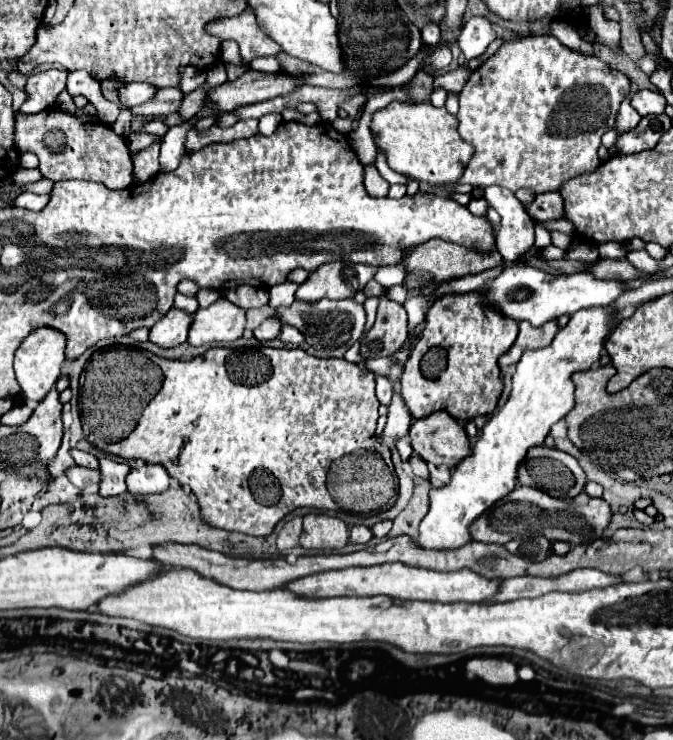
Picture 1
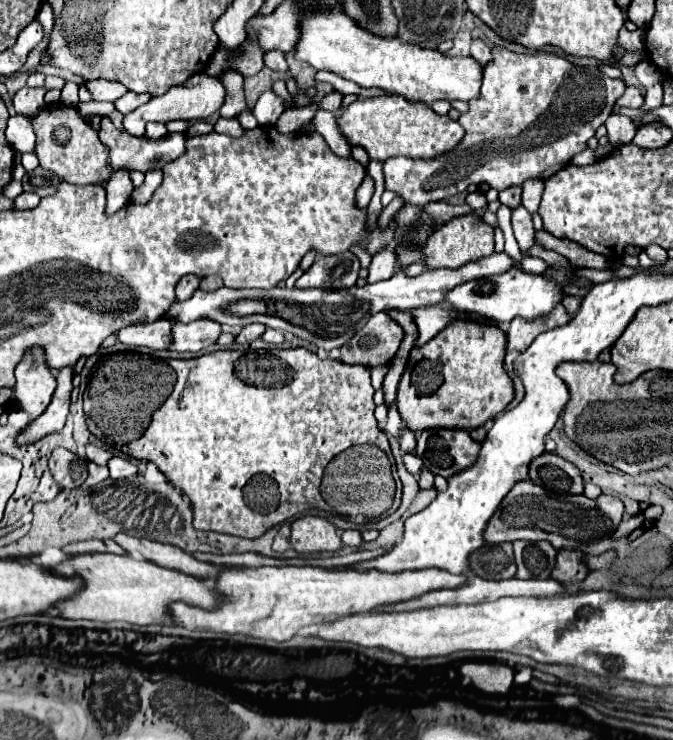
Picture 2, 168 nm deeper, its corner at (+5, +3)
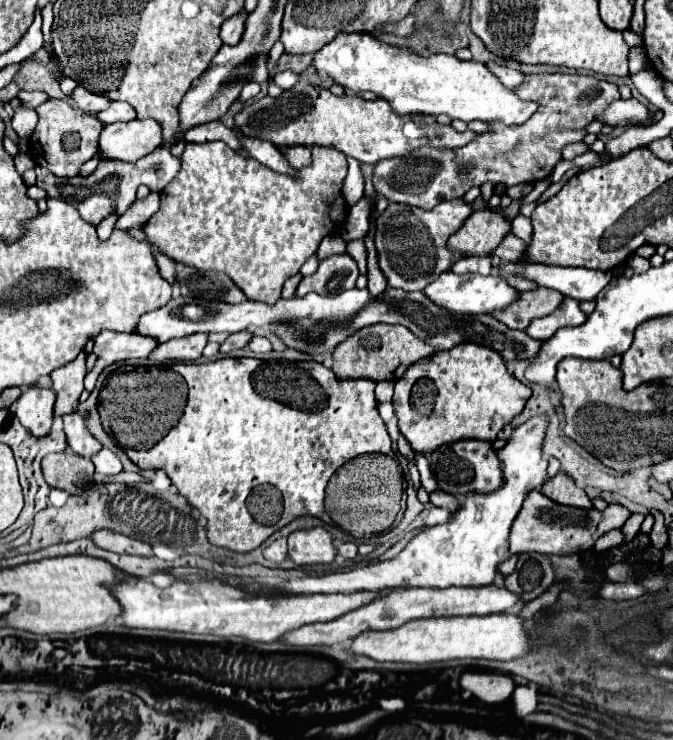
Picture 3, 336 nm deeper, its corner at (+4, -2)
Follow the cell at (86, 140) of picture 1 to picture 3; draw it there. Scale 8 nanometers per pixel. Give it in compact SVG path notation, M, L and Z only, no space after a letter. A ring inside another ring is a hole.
M55 98L37 106L37 114L39 114L39 122L29 142L33 162L41 168L47 168L55 176L65 176L65 178L79 176L81 166L97 154L99 134L103 124L97 118L89 114L81 114L75 108L71 108L67 102Z

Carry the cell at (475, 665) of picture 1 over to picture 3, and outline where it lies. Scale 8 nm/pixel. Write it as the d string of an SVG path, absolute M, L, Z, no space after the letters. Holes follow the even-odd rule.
M463 672L459 682L461 688L469 690L485 704L501 704L509 700L515 688L513 678L501 672Z

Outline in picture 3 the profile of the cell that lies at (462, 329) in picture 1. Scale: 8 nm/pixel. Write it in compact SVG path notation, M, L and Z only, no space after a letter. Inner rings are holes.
M457 344L451 350L435 352L433 356L423 358L423 362L425 364L411 364L407 368L405 376L395 382L393 394L393 408L399 420L399 432L407 438L415 452L431 452L441 444L449 444L463 438L493 442L497 432L523 410L525 402L531 396L531 388L511 376L501 356L497 356L497 352L489 350L483 344Z

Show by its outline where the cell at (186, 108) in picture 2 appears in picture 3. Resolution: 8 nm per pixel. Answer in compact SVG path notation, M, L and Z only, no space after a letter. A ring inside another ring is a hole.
M153 118L113 122L105 126L99 136L101 158L117 158L125 162L139 160L163 142L161 134L163 126Z

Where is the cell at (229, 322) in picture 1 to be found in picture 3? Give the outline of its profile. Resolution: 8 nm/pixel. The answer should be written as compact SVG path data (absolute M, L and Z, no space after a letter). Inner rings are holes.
M189 334L185 338L173 338L165 344L159 344L153 354L149 354L155 362L167 360L197 360L207 346L207 334Z

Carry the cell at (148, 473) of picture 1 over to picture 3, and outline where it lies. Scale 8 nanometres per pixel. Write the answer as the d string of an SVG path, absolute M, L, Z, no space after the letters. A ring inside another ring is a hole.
M103 448L97 456L93 456L91 462L95 464L97 474L119 474L123 470L121 460L107 448Z

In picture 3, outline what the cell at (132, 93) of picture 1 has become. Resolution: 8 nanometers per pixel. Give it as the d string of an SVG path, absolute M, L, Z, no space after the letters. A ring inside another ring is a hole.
M77 86L77 90L73 92L73 100L77 102L77 106L79 106L81 110L85 110L85 112L95 112L95 114L111 106L111 102L109 102L107 96L103 96L103 94L93 94L93 92L85 90L83 86Z

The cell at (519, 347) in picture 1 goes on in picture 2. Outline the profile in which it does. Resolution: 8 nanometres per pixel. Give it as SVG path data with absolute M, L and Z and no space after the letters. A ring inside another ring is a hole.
M562 303L560 307L556 307L556 311L552 311L552 315L542 315L532 323L528 323L526 319L514 319L508 327L508 349L524 351L528 349L528 343L532 343L532 339L536 339L540 333L566 325L568 321L570 321L570 315Z

